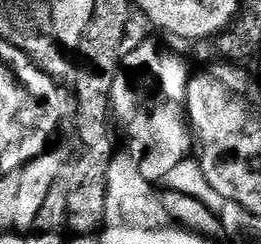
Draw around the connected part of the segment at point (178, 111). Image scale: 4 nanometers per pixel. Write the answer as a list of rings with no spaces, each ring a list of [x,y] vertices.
[[[166,61],[160,68],[160,92],[164,97],[135,121],[136,140],[144,147],[144,156],[142,152],[139,157],[140,173],[151,184],[159,185],[166,178],[166,174],[170,174],[170,170],[174,170],[178,162],[189,159],[193,151],[192,130],[188,127],[186,115],[189,79],[190,71],[188,72],[182,61]]]

